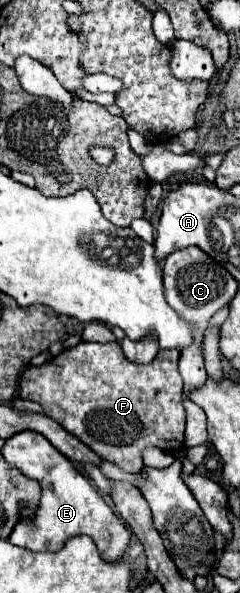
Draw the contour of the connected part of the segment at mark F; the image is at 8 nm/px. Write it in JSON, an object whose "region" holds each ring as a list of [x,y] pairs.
{"region":[[[80,342],[74,348],[64,350],[60,356],[52,358],[42,366],[28,366],[20,374],[20,398],[38,402],[44,412],[54,418],[64,430],[74,434],[86,446],[90,446],[98,456],[116,464],[118,468],[138,474],[142,470],[142,450],[148,446],[162,448],[176,454],[184,446],[184,404],[182,404],[182,376],[178,372],[180,350],[160,350],[158,356],[146,364],[138,366],[130,362],[118,342],[96,344]]]}

